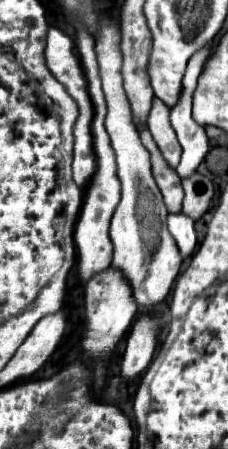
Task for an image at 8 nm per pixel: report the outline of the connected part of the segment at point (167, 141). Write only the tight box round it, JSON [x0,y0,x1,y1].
[147,99,181,169]

